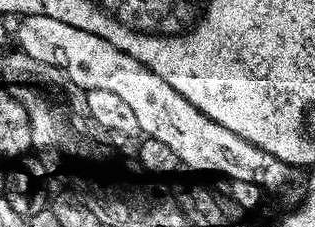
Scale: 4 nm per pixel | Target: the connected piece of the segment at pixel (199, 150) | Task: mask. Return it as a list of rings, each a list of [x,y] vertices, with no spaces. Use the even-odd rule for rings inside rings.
[[[24,16],[20,21],[22,22],[17,29],[17,39],[22,52],[31,55],[33,59],[38,59],[41,63],[59,67],[71,79],[71,83],[75,83],[83,90],[98,89],[119,95],[119,99],[123,99],[123,103],[131,107],[131,112],[135,114],[141,133],[145,137],[159,139],[159,143],[167,143],[167,147],[171,147],[171,151],[179,155],[182,166],[186,170],[194,169],[197,173],[218,177],[221,180],[220,192],[232,197],[242,209],[252,211],[259,208],[268,199],[269,193],[274,193],[277,197],[285,197],[292,191],[298,173],[294,166],[275,159],[275,155],[239,139],[235,131],[227,131],[227,127],[219,127],[219,123],[207,119],[203,111],[187,103],[184,93],[175,91],[175,87],[167,87],[167,83],[163,83],[163,79],[155,75],[155,71],[139,63],[139,59],[131,59],[131,55],[124,53],[120,45],[107,43],[107,39],[99,39],[99,35],[91,35],[91,31],[79,31],[79,27],[71,27],[71,23],[59,23],[59,19]]]

